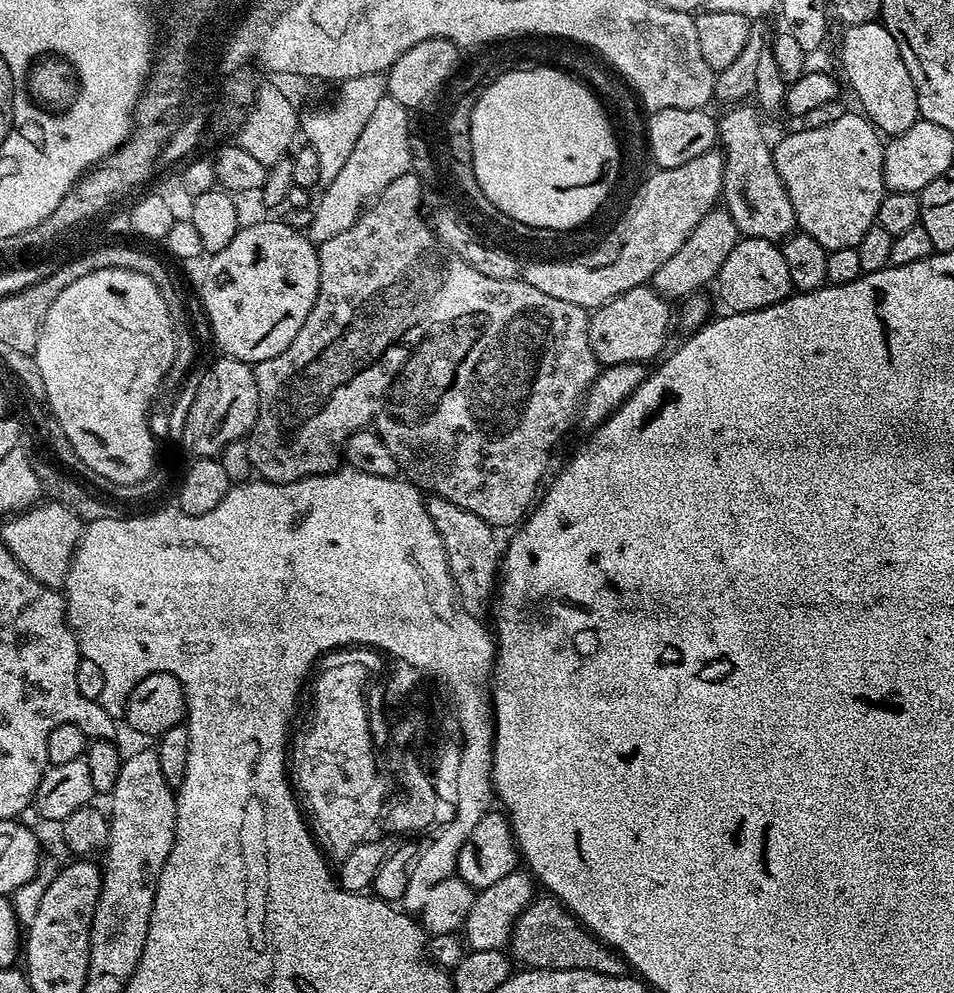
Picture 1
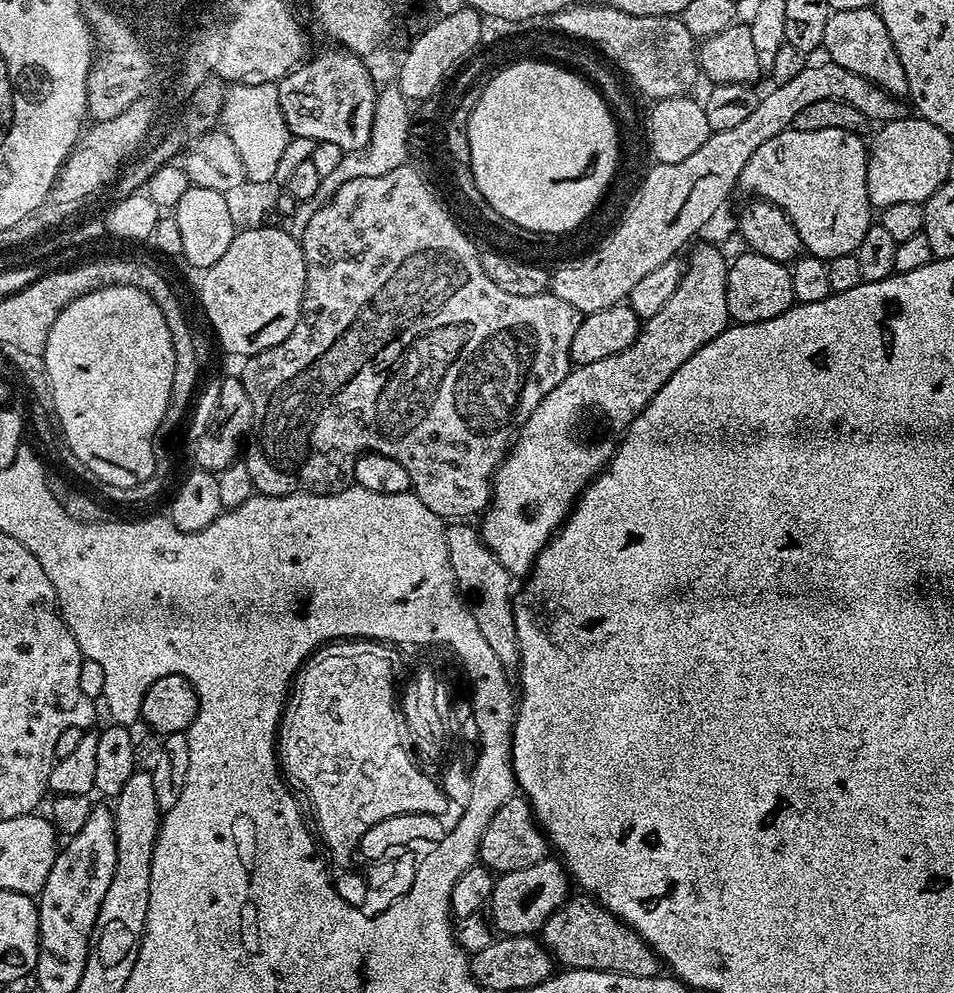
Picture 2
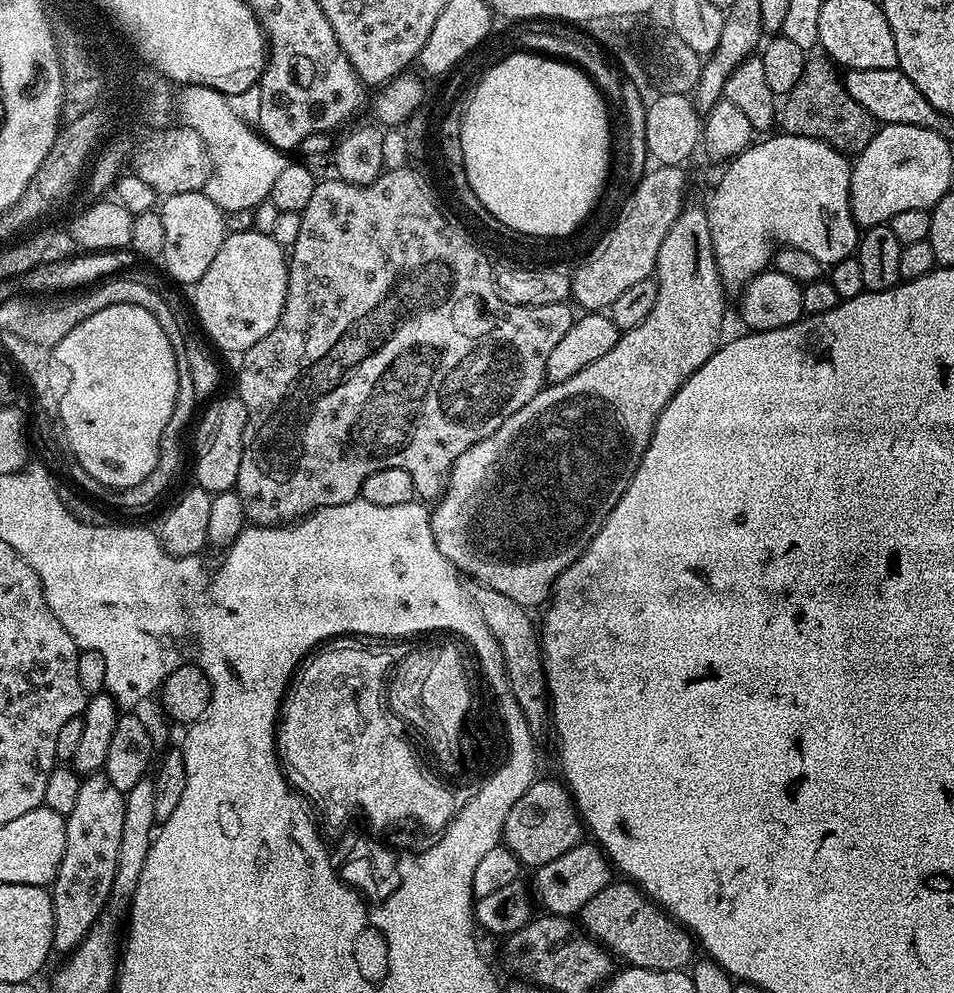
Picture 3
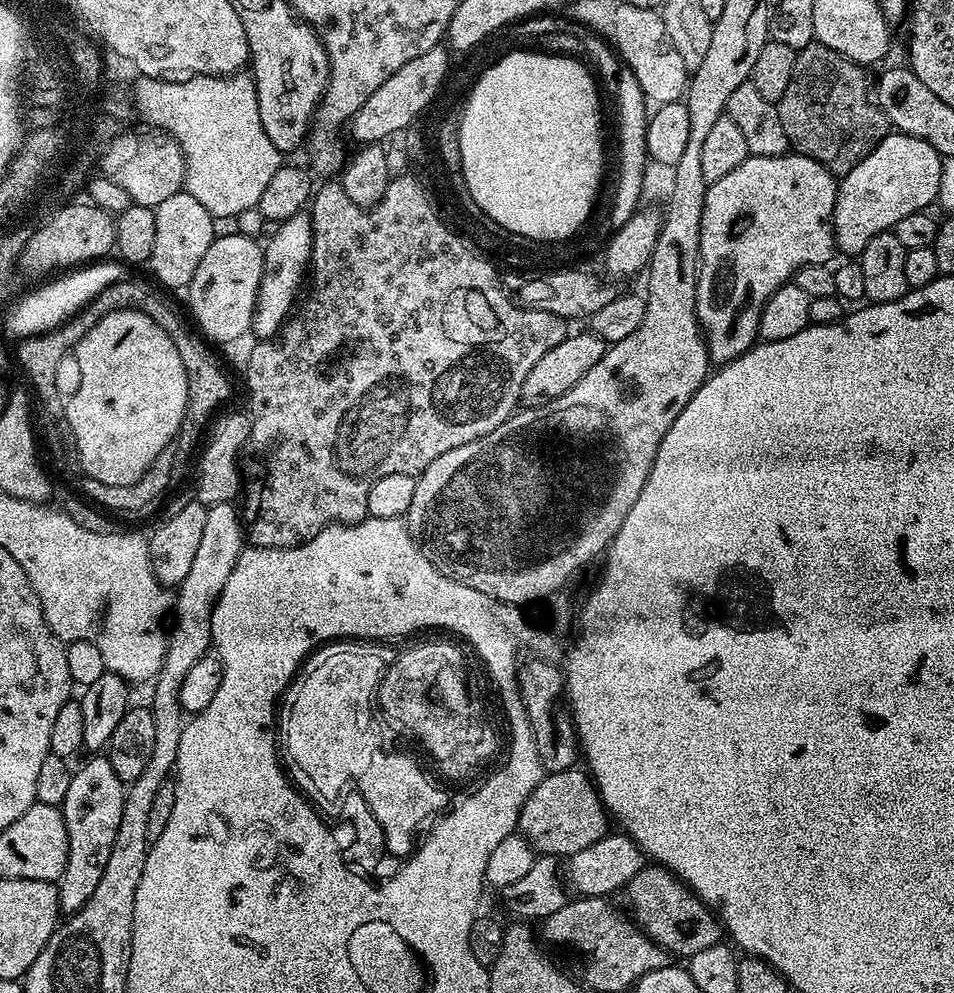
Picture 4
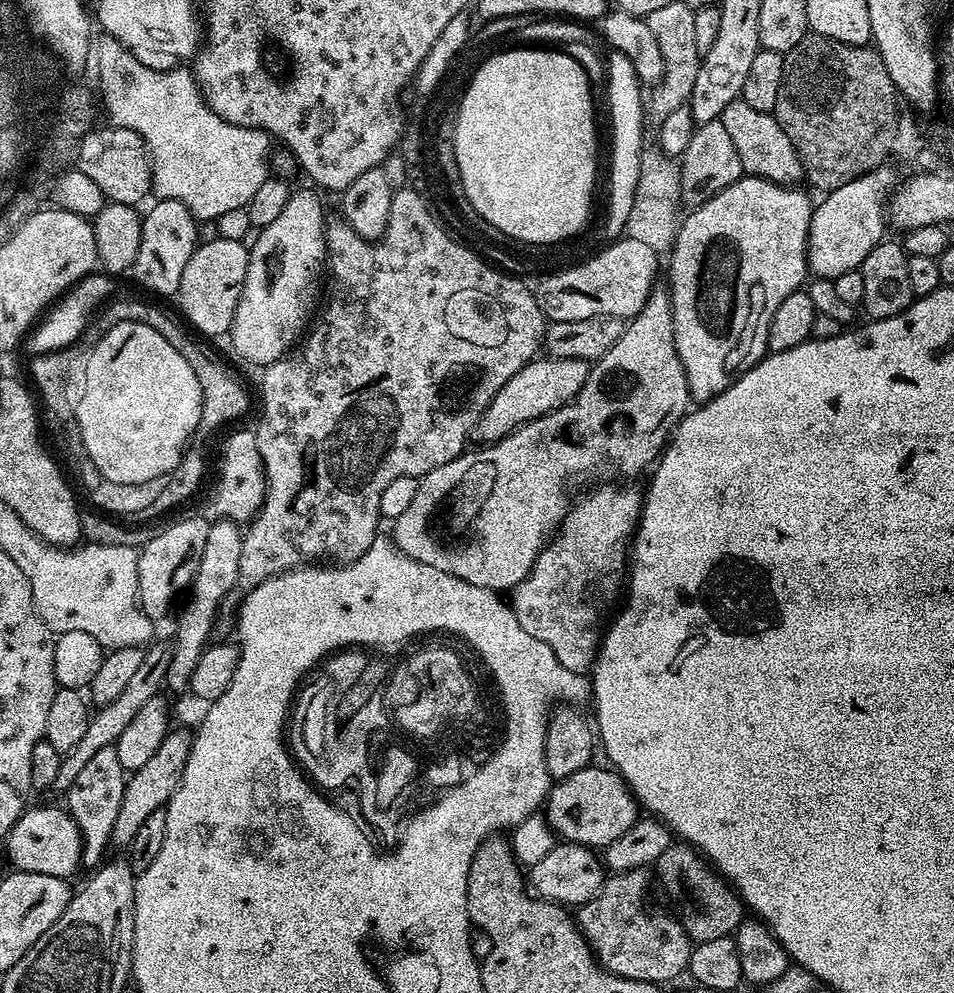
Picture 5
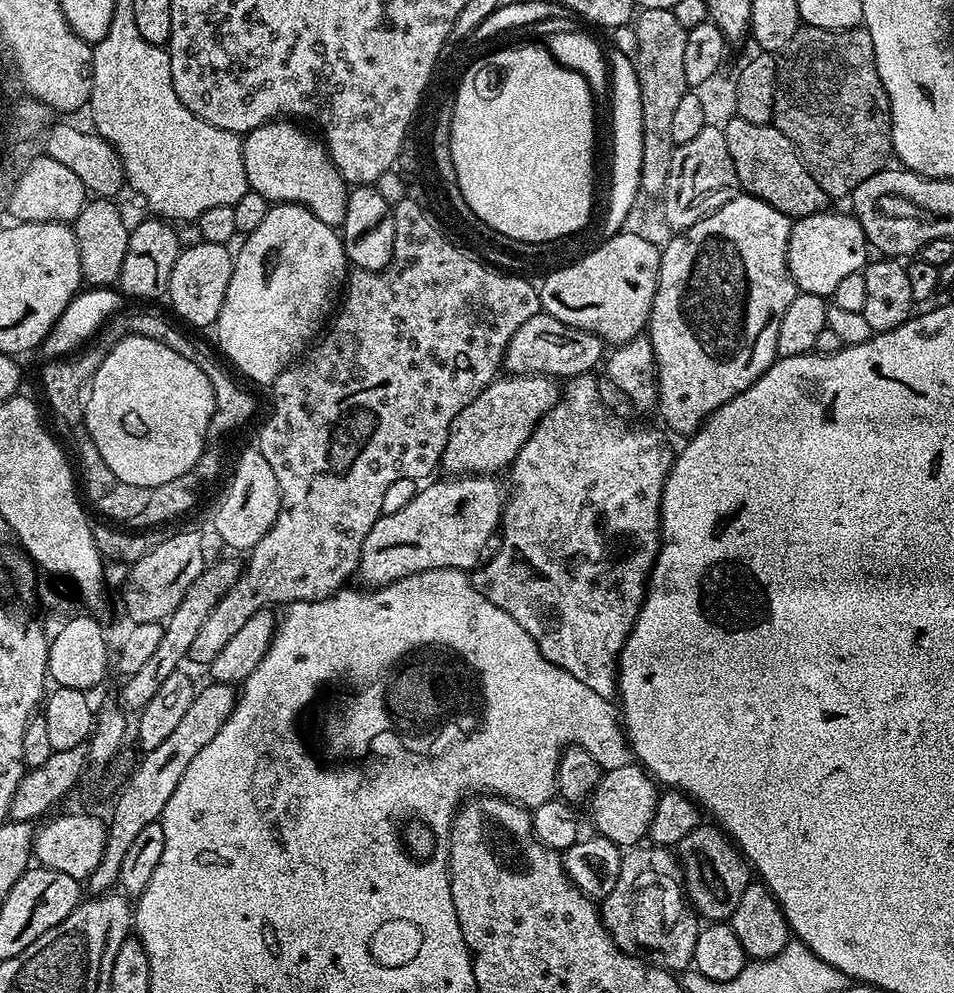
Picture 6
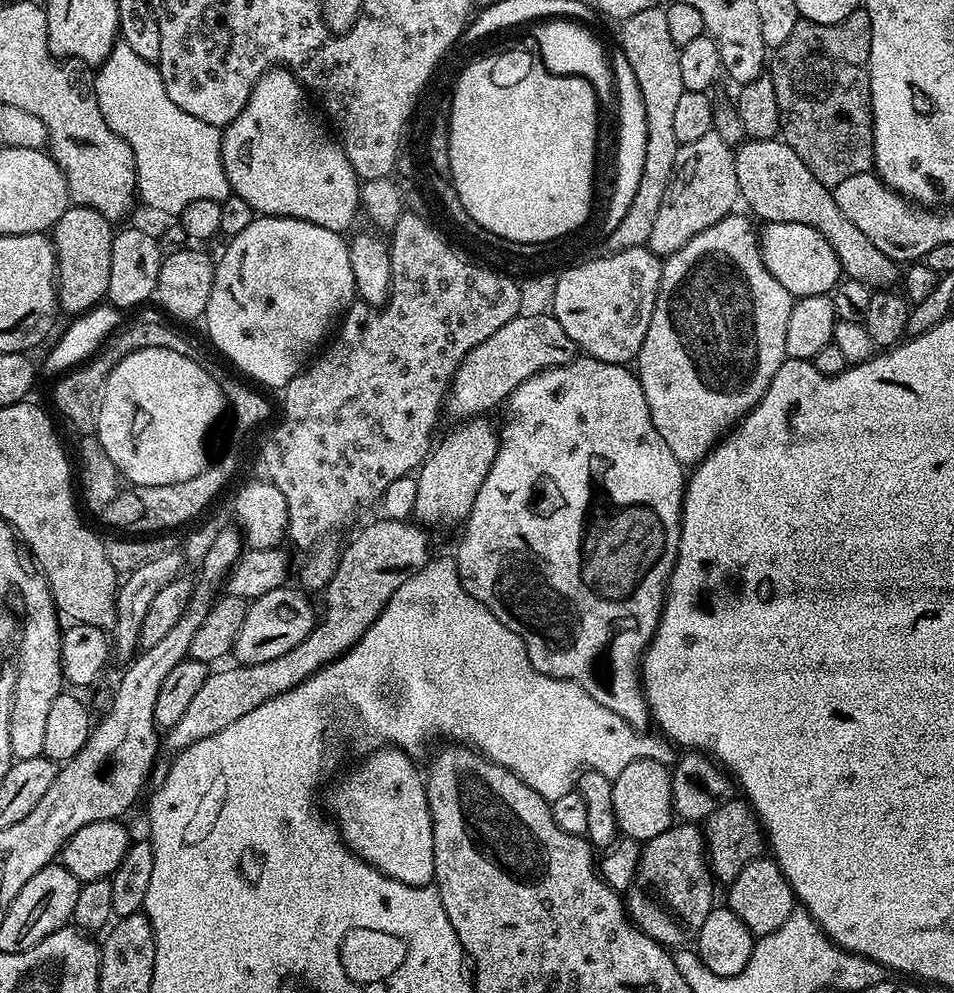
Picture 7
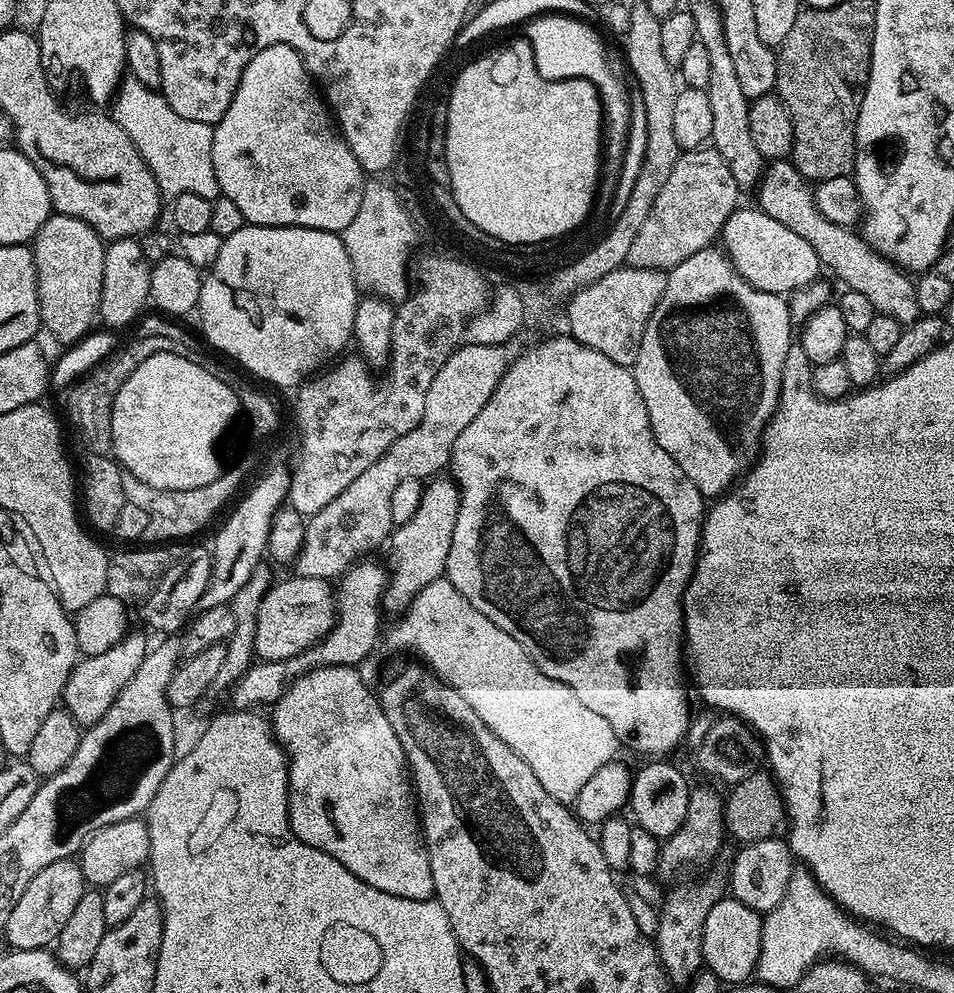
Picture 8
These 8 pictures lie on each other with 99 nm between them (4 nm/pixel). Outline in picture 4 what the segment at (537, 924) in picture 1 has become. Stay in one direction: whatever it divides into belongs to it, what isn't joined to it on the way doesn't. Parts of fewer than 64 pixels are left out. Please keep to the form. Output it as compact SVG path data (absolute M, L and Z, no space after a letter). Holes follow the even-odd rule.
M655 862L645 863L626 885L631 915L637 924L647 932L653 944L657 944L669 957L687 958L721 943L722 925L712 909L703 904L692 893L692 889L679 880L669 868Z

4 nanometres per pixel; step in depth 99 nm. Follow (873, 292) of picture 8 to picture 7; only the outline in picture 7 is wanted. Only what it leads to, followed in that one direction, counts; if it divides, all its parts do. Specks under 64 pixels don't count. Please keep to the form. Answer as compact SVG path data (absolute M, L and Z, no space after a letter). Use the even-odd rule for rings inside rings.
M745 139L735 149L734 170L738 174L740 200L748 203L747 211L757 221L773 224L774 222L798 222L802 226L810 226L822 234L838 254L838 262L843 275L850 280L861 280L862 283L876 290L884 290L901 279L902 268L892 260L842 210L838 210L838 202L834 202L832 189L827 188L810 170L806 170L806 162L790 150L783 139L750 140Z

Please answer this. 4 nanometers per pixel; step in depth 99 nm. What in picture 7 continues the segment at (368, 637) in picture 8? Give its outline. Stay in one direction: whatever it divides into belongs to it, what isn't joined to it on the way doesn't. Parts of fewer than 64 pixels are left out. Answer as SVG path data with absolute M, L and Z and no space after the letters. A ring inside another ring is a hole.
M377 518L373 524L366 525L345 546L344 553L338 556L334 574L330 578L327 588L322 592L322 596L324 596L322 619L313 628L312 633L301 644L294 646L294 650L282 654L282 658L274 658L265 664L240 664L235 666L236 668L224 668L221 672L213 671L209 674L206 682L202 682L202 686L198 689L198 694L194 694L186 714L182 714L182 718L178 718L178 722L173 728L167 729L167 747L169 744L173 753L181 752L202 738L210 738L214 734L226 730L226 726L238 722L238 718L242 718L242 714L250 714L250 710L262 706L262 702L290 690L304 680L309 680L315 672L322 671L326 665L332 664L338 657L350 651L360 641L362 634L366 634L368 627L378 619L380 611L384 609L388 599L396 593L398 586L402 586L402 582L409 580L418 569L428 563L430 559L428 536L423 531L427 532L419 523L408 520Z

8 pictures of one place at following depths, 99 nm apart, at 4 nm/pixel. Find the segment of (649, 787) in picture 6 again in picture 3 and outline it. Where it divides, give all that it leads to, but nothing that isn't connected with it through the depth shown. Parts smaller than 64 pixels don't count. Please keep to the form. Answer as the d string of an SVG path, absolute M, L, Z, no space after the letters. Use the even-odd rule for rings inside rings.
M537 779L510 806L510 814L506 814L504 823L503 847L518 857L521 865L530 866L529 869L541 868L546 862L554 862L554 858L562 858L566 850L581 843L582 821L580 813L573 804L571 795L563 783L555 784L552 780Z

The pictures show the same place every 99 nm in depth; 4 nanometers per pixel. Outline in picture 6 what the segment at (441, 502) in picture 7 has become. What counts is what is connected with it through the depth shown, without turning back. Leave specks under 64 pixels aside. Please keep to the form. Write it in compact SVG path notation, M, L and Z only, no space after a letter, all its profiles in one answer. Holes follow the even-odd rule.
M504 374L493 380L470 406L458 410L440 455L440 468L448 474L496 474L499 468L507 469L540 419L560 401L561 391L551 376Z

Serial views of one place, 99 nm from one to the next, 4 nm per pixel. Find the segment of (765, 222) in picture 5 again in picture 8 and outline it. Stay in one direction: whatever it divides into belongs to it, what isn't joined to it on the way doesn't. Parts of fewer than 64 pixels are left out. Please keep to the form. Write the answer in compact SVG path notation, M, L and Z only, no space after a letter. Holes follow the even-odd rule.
M709 246L698 250L698 254L690 254L686 262L678 262L678 266L671 268L668 272L666 290L662 290L662 298L658 298L658 306L654 306L654 314L650 314L650 322L646 322L646 334L642 334L642 346L638 350L634 375L638 394L642 394L642 402L646 402L650 430L658 446L662 446L662 450L666 450L666 454L670 454L670 458L678 462L682 474L686 474L686 478L690 478L690 482L694 482L694 486L698 486L698 490L706 498L719 498L725 495L756 463L756 458L762 451L764 430L776 412L780 401L782 374L794 348L794 323L791 320L788 303L789 301L781 293L758 290L750 286L750 282L740 277L736 269L728 263L725 253L719 247Z

